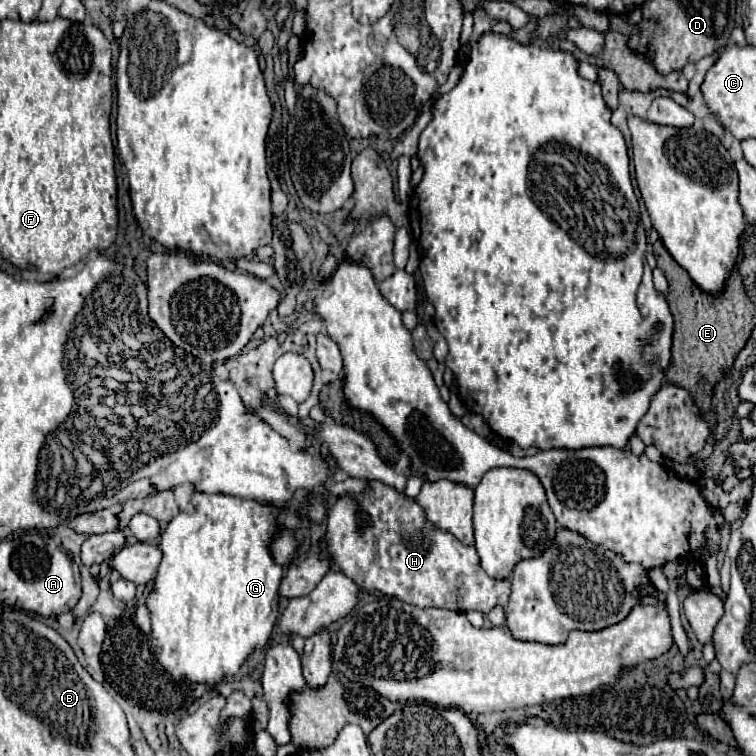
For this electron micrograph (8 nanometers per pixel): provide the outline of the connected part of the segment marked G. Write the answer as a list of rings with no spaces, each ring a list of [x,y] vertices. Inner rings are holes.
[[[194,490],[192,494],[192,504],[194,504],[194,512],[180,512],[178,516],[174,516],[170,520],[170,524],[166,526],[166,530],[160,536],[160,550],[164,554],[156,580],[154,580],[154,588],[148,596],[148,610],[152,616],[152,636],[154,640],[160,644],[162,652],[156,654],[158,662],[176,678],[182,680],[192,680],[192,682],[206,682],[206,684],[216,684],[222,678],[230,678],[238,672],[238,668],[246,662],[246,658],[256,650],[262,648],[274,628],[274,622],[278,618],[278,604],[280,604],[280,582],[284,578],[284,568],[280,564],[274,562],[272,552],[270,552],[270,544],[272,540],[280,534],[280,530],[284,528],[284,520],[288,516],[288,512],[284,508],[278,508],[274,504],[268,502],[256,502],[256,500],[244,500],[244,498],[236,498],[236,496],[226,496],[226,494],[204,494],[200,490]]]

